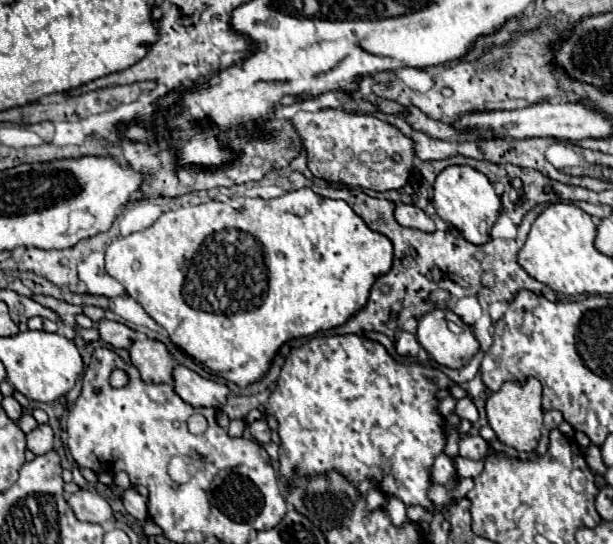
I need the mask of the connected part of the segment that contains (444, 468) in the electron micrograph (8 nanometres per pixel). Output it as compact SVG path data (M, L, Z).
M444 453L440 454L436 457L432 467L432 481L434 481L434 483L440 483L440 485L446 485L452 475L454 475L454 465L452 461Z

